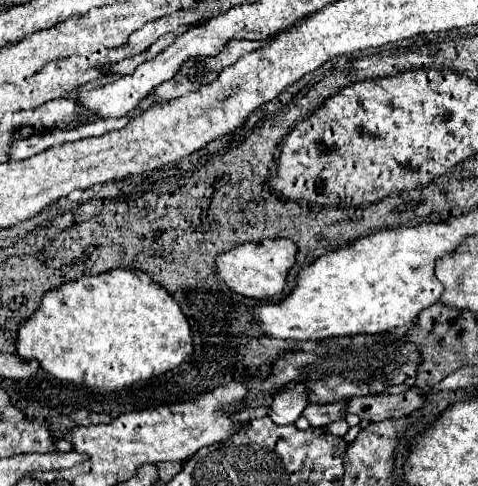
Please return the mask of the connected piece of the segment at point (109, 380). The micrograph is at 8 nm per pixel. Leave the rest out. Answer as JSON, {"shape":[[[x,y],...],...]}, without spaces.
{"shape":[[[112,269],[102,275],[82,277],[46,293],[40,309],[18,329],[18,355],[36,359],[40,365],[62,381],[72,381],[102,391],[128,389],[136,383],[154,379],[184,361],[194,353],[194,339],[190,323],[174,297],[150,279],[148,273],[134,269]]]}

